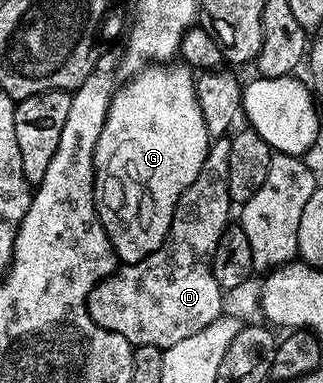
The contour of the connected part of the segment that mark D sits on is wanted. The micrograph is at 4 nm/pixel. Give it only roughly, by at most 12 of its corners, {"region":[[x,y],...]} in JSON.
{"region":[[231,138],[208,145],[167,241],[91,289],[89,316],[162,350],[223,313]]}

